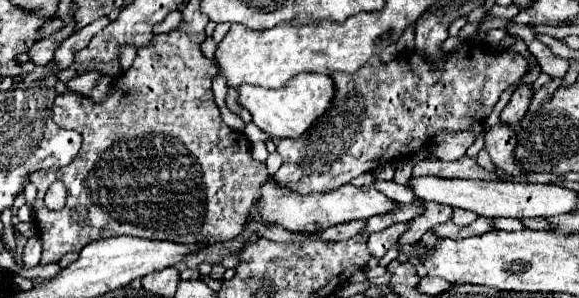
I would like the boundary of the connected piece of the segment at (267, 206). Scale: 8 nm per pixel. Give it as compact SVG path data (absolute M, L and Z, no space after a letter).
M268 180L262 186L260 204L262 204L260 214L268 224L280 224L290 232L320 232L320 230L326 230L330 226L344 224L350 220L368 220L372 216L392 212L398 206L394 200L390 200L380 190L376 190L374 184L362 186L362 188L344 184L342 188L332 190L332 192L324 192L324 194L314 192L310 196L302 196L296 192L282 192L282 188L274 184L274 180Z

